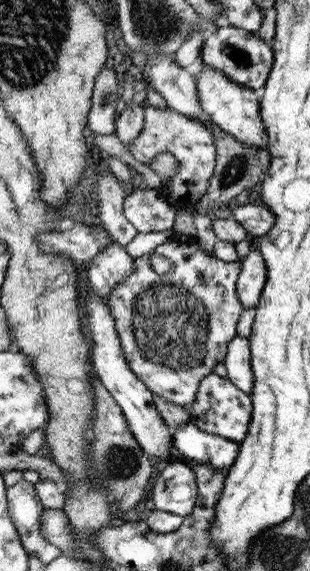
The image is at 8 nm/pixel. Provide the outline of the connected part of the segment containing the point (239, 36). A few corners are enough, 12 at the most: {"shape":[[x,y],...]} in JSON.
{"shape":[[222,24],[201,47],[237,85],[265,87],[274,58],[254,32]]}

